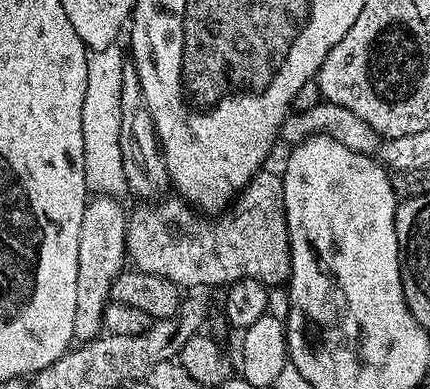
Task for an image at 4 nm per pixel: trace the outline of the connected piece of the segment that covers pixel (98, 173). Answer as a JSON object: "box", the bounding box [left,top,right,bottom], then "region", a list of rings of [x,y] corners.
{"box":[83,44,129,200],"region":[[[114,44],[87,53],[87,96],[83,96],[83,164],[85,184],[90,191],[121,200],[129,194],[129,181],[123,172],[123,155],[119,149],[119,92],[123,92],[123,64],[127,61],[119,47]]]}

